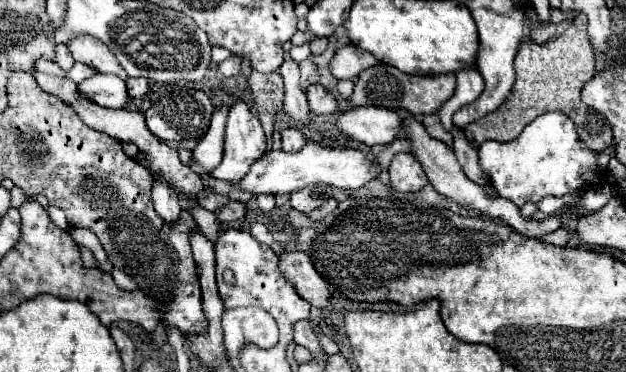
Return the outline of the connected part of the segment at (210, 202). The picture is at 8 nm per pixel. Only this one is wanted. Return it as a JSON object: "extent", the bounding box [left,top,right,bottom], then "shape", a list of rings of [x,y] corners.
{"extent":[197,189,230,212],"shape":[[[205,189],[197,194],[197,201],[202,208],[206,208],[210,212],[214,212],[214,210],[222,208],[226,202],[230,202],[226,196],[220,196],[220,194],[205,191]]]}

